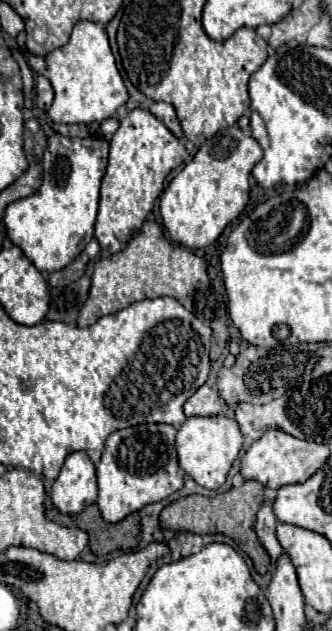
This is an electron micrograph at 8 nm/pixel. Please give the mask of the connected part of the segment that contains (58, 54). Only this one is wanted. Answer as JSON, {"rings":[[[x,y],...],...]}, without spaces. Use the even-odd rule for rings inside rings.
{"rings":[[[79,21],[73,27],[71,39],[67,45],[55,49],[47,57],[27,55],[27,61],[33,71],[45,75],[55,91],[49,117],[55,123],[93,123],[115,117],[117,109],[127,103],[127,87],[117,71],[109,39],[103,25],[91,21]]]}

